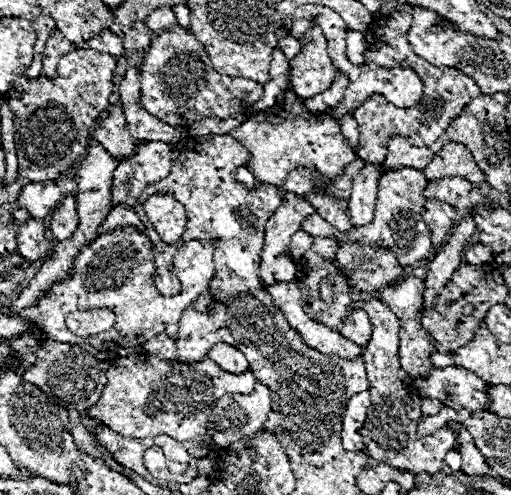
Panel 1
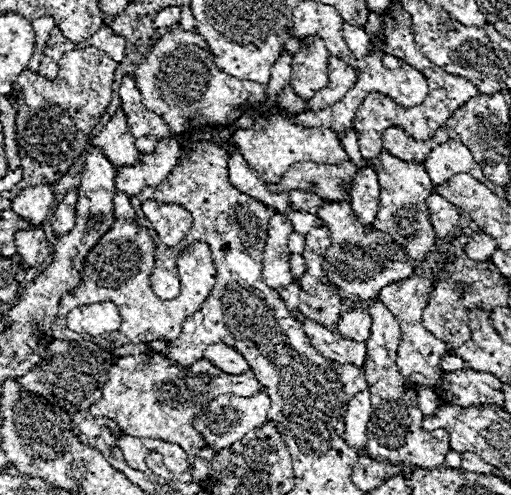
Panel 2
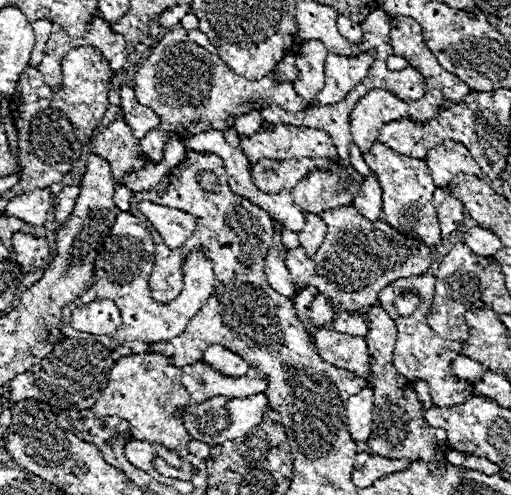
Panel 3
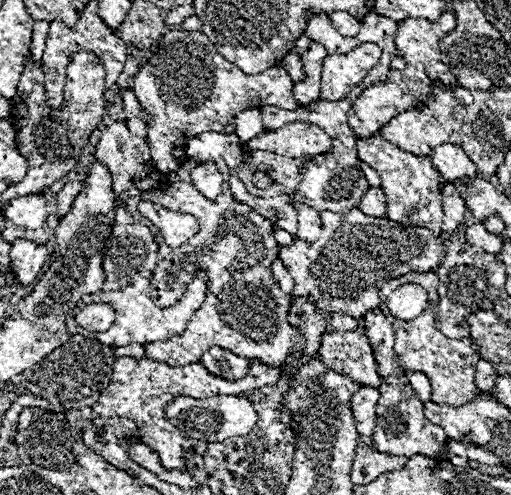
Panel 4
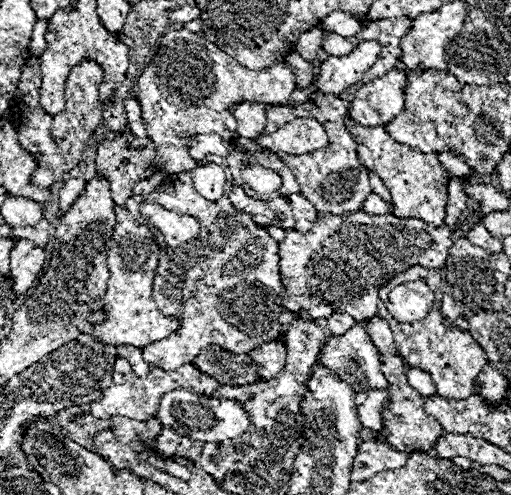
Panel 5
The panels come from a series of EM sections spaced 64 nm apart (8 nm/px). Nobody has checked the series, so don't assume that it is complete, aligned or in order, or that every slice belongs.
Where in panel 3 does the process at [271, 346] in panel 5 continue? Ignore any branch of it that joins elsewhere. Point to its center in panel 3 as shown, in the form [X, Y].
[145, 389]

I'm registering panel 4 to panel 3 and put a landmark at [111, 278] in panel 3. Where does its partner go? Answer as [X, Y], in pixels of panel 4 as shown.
[111, 278]

